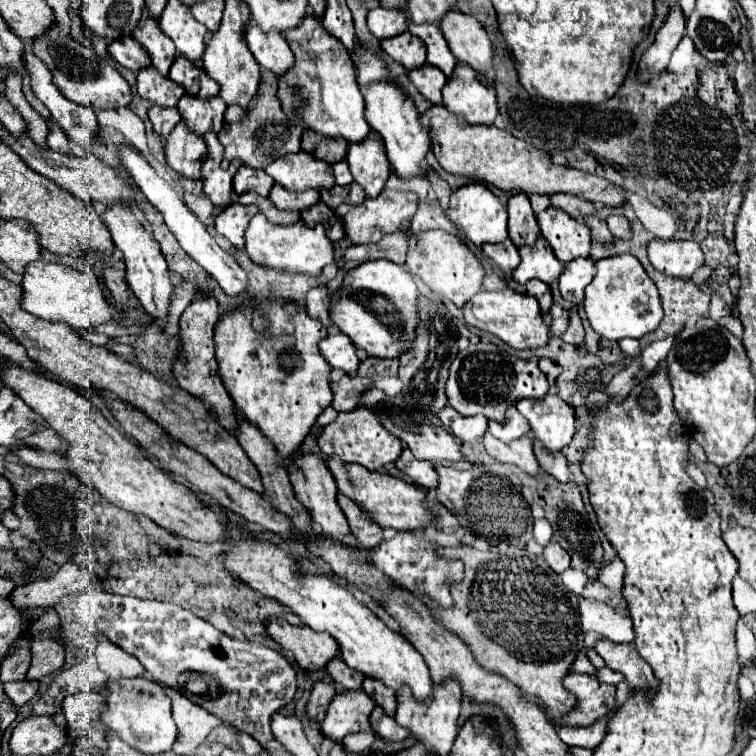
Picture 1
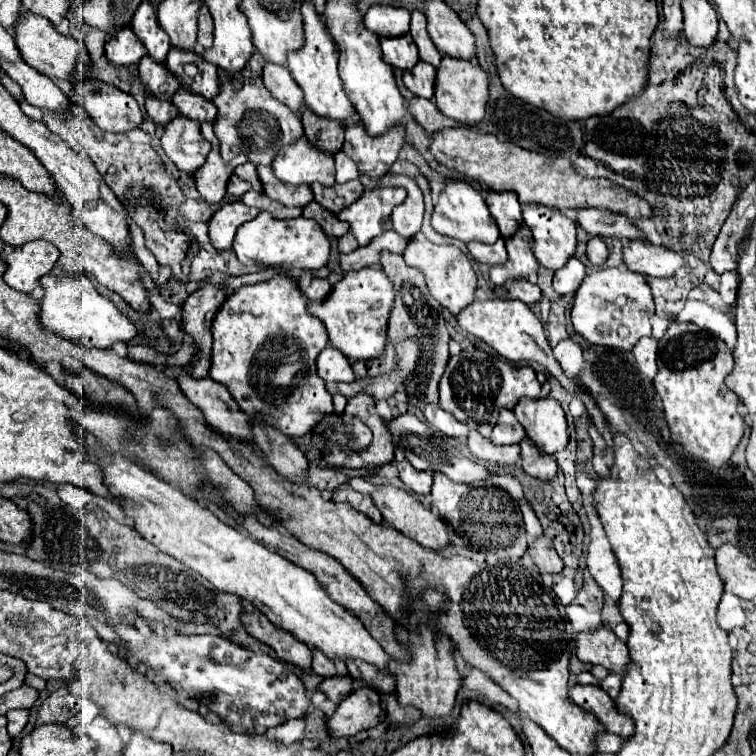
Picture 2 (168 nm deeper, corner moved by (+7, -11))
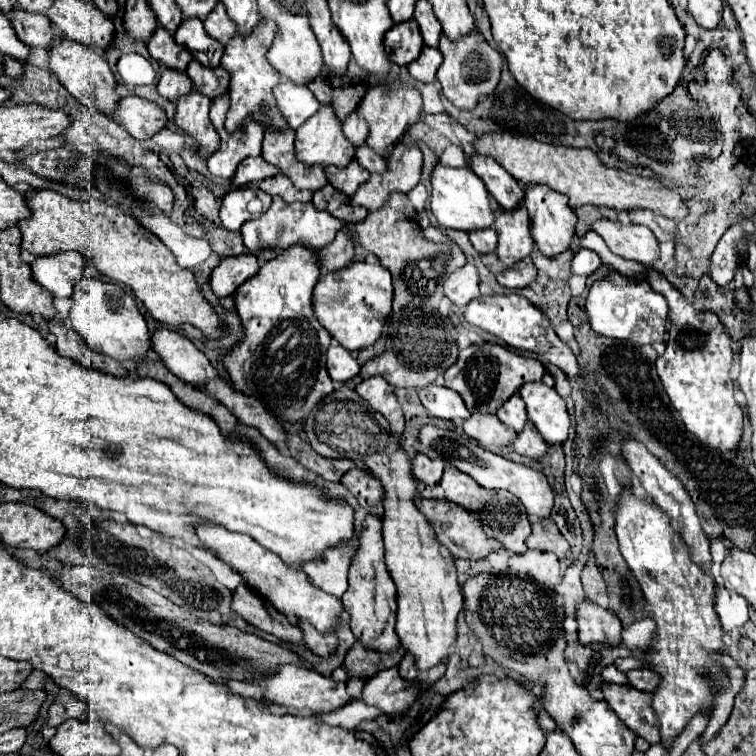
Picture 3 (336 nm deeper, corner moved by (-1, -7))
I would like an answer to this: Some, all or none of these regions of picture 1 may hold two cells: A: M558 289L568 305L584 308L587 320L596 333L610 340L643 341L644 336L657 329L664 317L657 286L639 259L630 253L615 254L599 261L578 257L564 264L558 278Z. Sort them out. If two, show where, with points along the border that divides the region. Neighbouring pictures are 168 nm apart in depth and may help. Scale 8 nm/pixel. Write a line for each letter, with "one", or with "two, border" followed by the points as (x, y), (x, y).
A: two, border (596, 261), (594, 263), (596, 273), (584, 288), (581, 306)

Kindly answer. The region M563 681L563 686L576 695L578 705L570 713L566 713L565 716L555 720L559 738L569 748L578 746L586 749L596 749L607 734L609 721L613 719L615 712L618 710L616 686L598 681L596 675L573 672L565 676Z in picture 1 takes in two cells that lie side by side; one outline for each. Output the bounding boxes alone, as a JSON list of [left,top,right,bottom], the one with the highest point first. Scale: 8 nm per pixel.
[[557,672,616,727],[558,706,618,749]]

